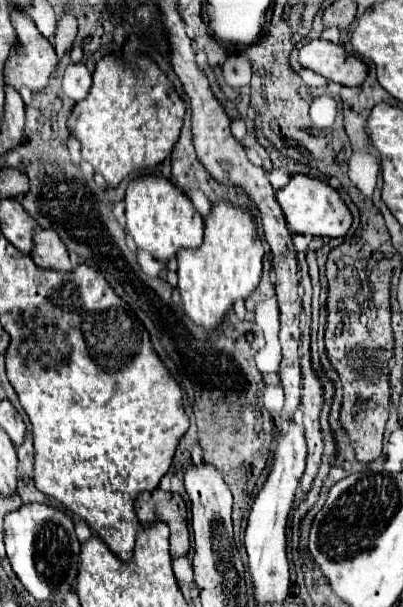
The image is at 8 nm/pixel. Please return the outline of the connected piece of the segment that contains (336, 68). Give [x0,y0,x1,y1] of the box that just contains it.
[299,39,369,87]

